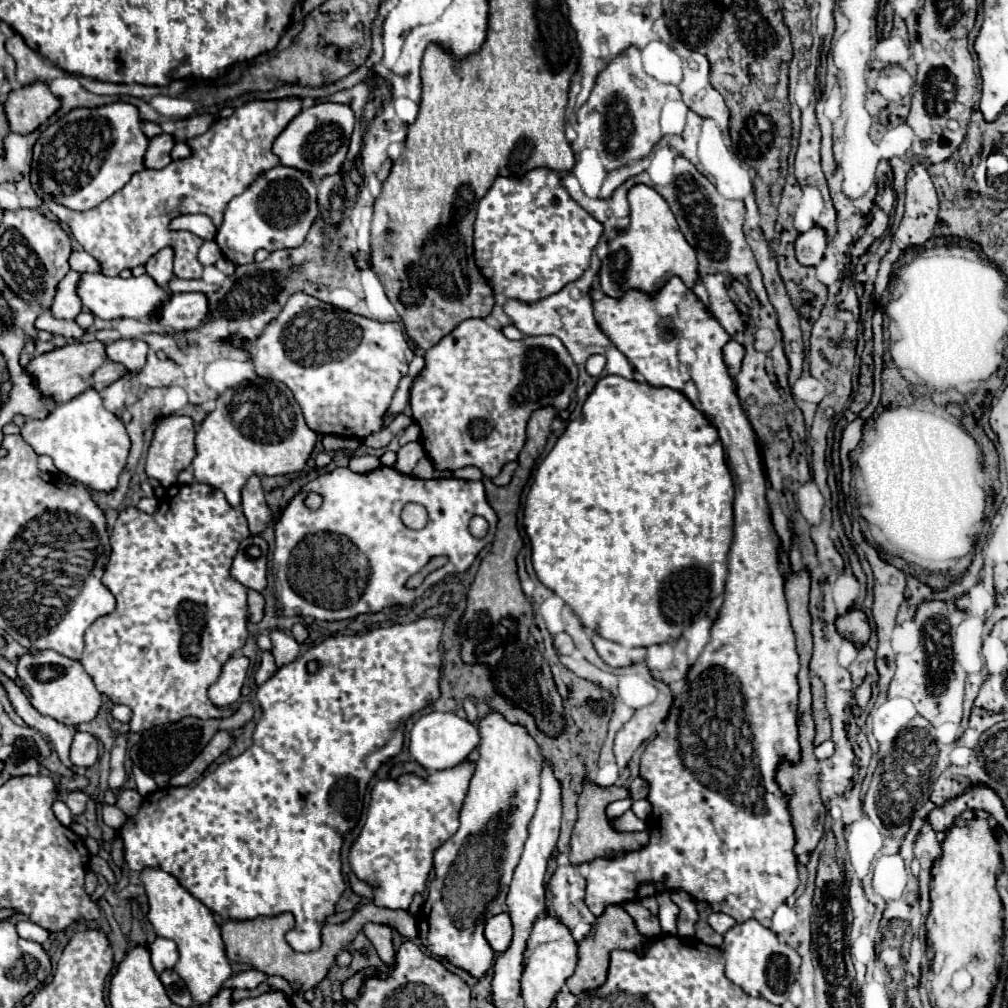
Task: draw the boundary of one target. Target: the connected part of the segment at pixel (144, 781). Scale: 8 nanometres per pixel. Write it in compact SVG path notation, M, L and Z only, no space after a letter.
M134 769L134 777L136 777L138 793L140 793L142 797L146 797L146 795L150 795L152 791L156 791L156 789L158 789L158 787L156 787L156 783L154 783L154 779L152 779L152 777L148 777L146 773L142 773L140 769Z

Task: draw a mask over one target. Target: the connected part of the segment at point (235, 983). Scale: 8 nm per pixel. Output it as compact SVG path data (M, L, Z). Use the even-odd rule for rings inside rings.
M244 971L244 973L238 973L234 977L230 977L224 987L232 987L232 989L256 989L260 983L266 981L266 975L260 973L260 971Z

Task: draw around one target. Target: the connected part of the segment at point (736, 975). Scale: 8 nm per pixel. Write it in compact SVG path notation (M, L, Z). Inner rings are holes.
M748 919L726 931L722 951L726 957L726 977L748 995L764 997L774 1005L782 1005L788 999L790 985L794 983L800 963L796 951L780 943L774 931L762 927L756 919Z

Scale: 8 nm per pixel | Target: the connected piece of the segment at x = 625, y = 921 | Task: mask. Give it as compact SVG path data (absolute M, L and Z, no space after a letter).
M610 905L606 911L596 917L596 923L592 931L580 941L578 947L578 967L574 975L566 981L570 993L578 995L588 989L596 989L606 981L606 971L608 971L608 959L612 949L640 949L644 945L644 937L638 933L638 929L632 923L632 917L620 907L620 905Z

